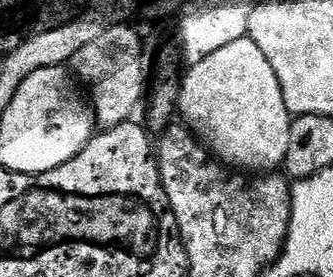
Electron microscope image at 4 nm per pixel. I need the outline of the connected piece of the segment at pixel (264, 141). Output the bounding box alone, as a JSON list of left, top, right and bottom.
[177,36,292,172]

